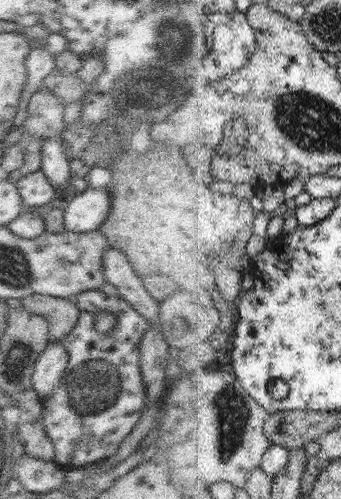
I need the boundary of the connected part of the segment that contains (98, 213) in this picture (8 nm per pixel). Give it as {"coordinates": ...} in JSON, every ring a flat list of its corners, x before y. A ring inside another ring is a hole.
{"coordinates":[[108,187,86,189,73,197,65,208,64,227,71,232,98,229,109,216,111,193]]}

